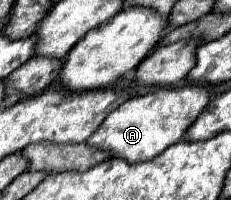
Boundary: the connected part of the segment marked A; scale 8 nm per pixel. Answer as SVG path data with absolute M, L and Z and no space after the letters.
M186 83L174 89L158 89L142 97L132 97L118 109L114 109L86 143L104 151L112 151L114 157L122 157L130 163L148 161L160 155L170 145L178 143L184 137L186 129L206 109L210 99L212 95L208 87L194 83Z

